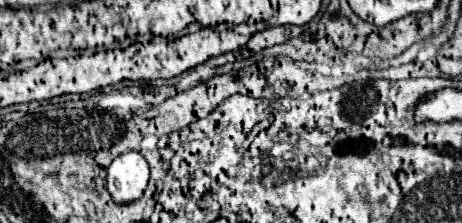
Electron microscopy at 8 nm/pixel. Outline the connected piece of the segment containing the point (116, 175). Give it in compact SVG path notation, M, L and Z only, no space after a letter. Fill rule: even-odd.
M129 150L113 160L107 172L107 188L117 204L133 202L143 196L149 182L149 166L141 152Z

